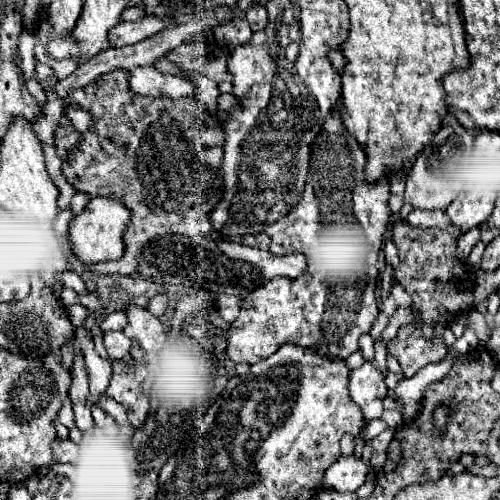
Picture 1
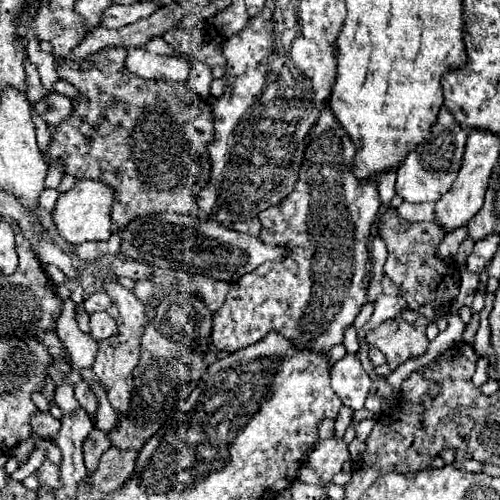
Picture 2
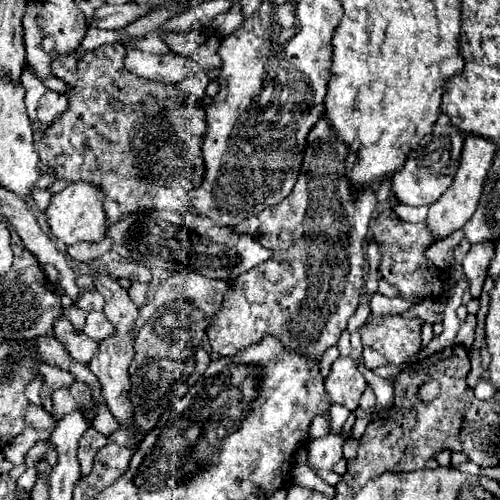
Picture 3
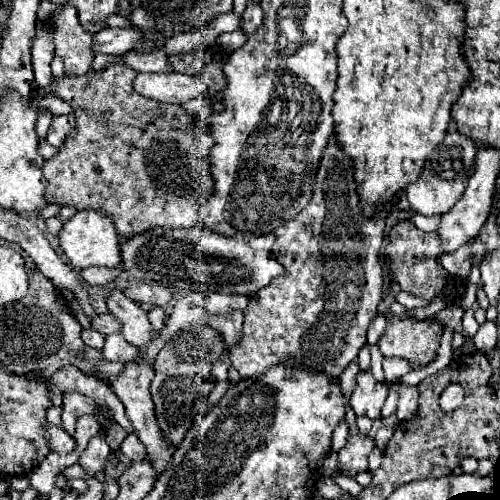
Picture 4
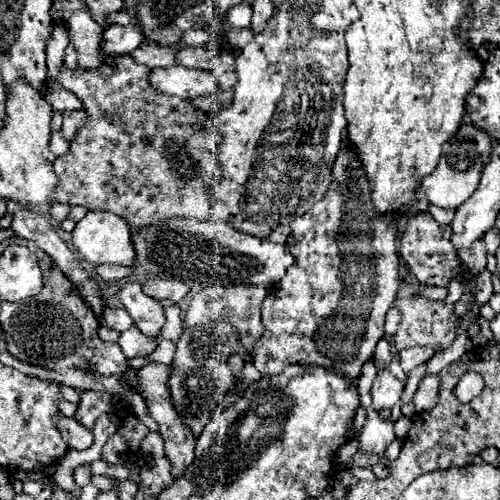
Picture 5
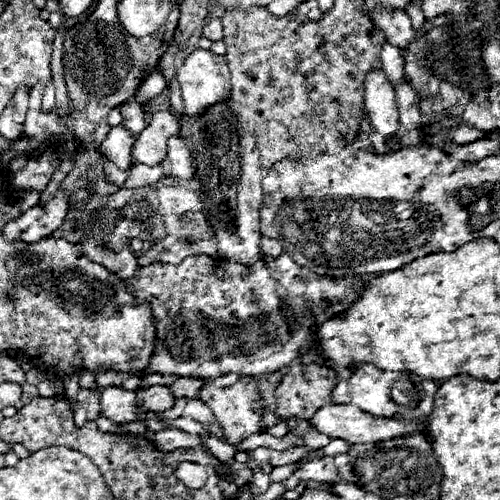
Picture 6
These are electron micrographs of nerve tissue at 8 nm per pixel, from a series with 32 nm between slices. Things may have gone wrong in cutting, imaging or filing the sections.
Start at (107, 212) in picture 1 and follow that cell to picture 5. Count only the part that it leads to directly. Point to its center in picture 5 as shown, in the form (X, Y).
(102, 239)

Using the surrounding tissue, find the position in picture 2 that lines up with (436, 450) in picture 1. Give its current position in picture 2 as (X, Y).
(416, 442)

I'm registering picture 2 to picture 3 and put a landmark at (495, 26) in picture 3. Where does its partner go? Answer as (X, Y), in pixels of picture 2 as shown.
(497, 25)

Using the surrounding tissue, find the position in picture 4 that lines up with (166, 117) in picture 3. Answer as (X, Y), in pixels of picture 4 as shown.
(176, 136)

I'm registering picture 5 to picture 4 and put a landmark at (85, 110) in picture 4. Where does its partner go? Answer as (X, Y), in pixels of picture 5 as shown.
(98, 106)

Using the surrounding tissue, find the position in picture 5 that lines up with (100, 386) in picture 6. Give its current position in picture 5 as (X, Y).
(354, 442)

